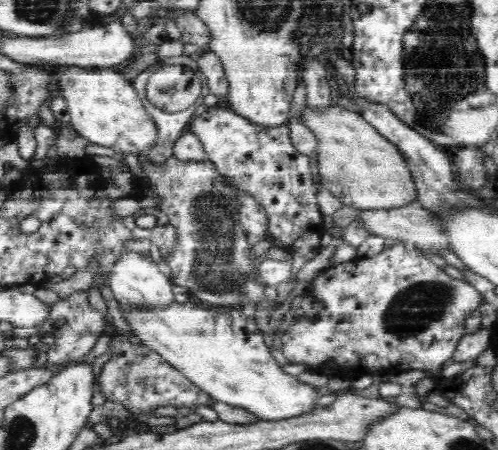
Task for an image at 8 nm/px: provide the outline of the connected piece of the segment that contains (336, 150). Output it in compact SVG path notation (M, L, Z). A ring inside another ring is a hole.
M335 106L326 112L316 113L305 108L303 123L314 132L319 146L317 157L321 184L328 191L340 198L344 205L362 211L392 210L402 208L417 201L418 186L414 180L413 169L404 152L388 137L384 136L374 125L370 124L360 113Z

